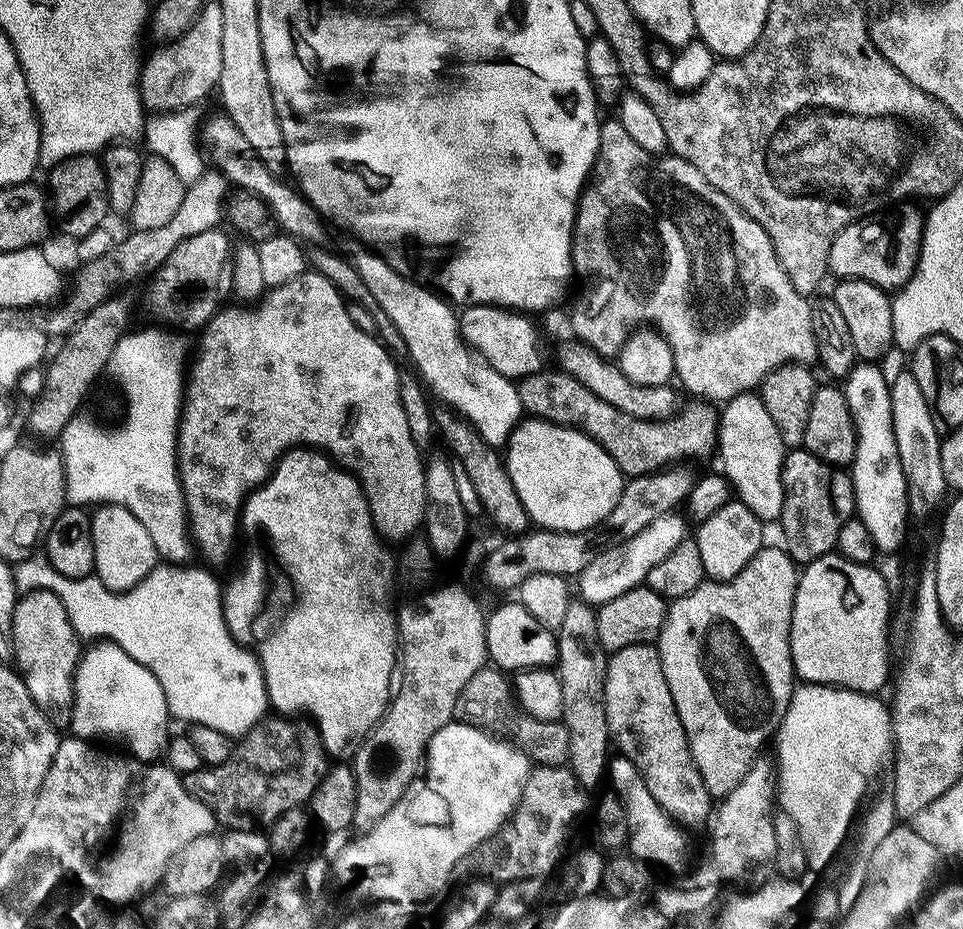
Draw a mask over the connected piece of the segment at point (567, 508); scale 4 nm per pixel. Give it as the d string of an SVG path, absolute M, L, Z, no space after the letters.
M525 419L512 431L506 445L506 467L518 498L528 512L528 519L537 529L549 532L585 532L599 528L618 506L624 493L626 477L620 467L606 454L598 442L594 442L579 428L563 428L548 420Z

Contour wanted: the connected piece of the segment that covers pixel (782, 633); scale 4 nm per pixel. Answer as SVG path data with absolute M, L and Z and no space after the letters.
M765 546L760 549L753 560L732 580L719 582L706 582L694 590L694 594L686 594L686 598L671 601L668 609L668 617L664 623L664 629L660 631L658 647L662 658L662 670L666 674L666 682L670 686L670 694L674 694L674 706L678 706L678 718L682 718L682 726L688 735L690 750L694 754L694 760L702 778L706 782L706 790L714 798L725 798L738 789L740 783L746 778L756 761L761 759L764 747L769 747L770 741L776 736L780 723L786 718L790 710L791 698L795 694L798 685L796 667L792 661L792 619L794 618L794 606L796 605L796 591L800 585L801 569L788 557L783 547L771 548Z

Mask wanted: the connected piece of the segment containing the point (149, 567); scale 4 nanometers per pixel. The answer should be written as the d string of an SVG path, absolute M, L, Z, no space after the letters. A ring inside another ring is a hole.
M106 504L91 513L92 537L94 538L95 575L111 592L132 592L138 585L150 578L150 574L161 563L158 546L150 538L150 530L122 506Z

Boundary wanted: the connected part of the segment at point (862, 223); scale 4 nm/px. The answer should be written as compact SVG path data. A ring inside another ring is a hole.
M904 206L897 216L884 214L879 218L861 218L851 224L830 250L831 275L840 280L865 280L889 294L905 288L916 272L920 243L924 240L926 216L916 208L919 207Z

